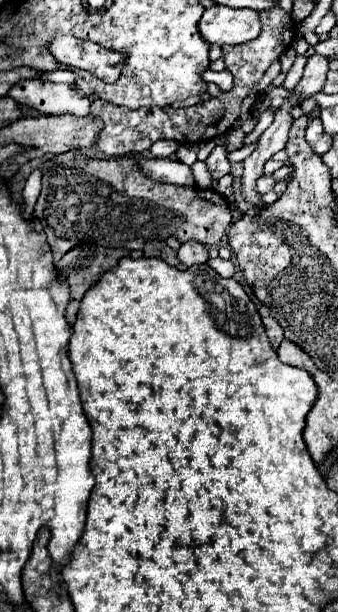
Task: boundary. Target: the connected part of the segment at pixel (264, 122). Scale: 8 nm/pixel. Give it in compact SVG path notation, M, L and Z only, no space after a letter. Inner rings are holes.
M268 110L262 112L259 115L259 122L255 129L245 136L245 145L249 145L258 140L262 133L272 124L274 121L274 114Z

